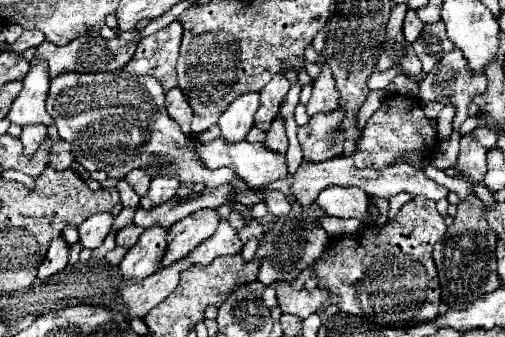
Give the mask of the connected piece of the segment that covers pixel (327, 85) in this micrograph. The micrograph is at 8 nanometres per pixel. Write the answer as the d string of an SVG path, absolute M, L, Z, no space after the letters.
M324 63L320 77L314 79L312 97L310 97L310 103L306 105L306 113L308 113L310 117L316 115L316 113L330 113L332 107L336 107L336 101L338 101L338 91L336 91L336 87L334 87L332 71L330 71L330 67Z

